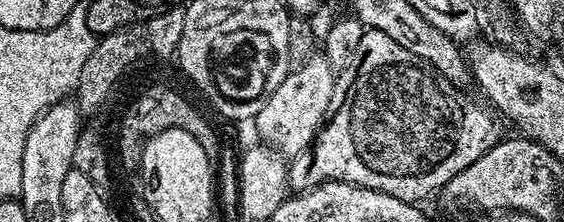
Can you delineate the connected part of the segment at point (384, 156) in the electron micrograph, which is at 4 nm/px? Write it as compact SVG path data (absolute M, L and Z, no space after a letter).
M366 29L364 31L362 40L357 45L355 56L352 57L349 66L336 75L329 108L331 113L321 123L321 128L317 132L317 137L313 140L312 147L304 150L302 154L292 155L291 161L288 163L290 191L304 192L313 190L320 186L322 182L350 182L356 186L378 190L387 196L395 196L404 202L417 204L422 201L420 198L427 197L432 190L440 191L455 175L463 172L463 168L475 164L475 160L479 160L479 156L483 156L483 152L487 152L496 142L502 141L503 138L501 126L497 123L499 121L498 115L488 105L482 104L480 106L479 103L472 102L465 95L462 87L452 86L439 72L435 72L435 68L431 68L431 64L419 60L419 56L407 52L407 48L395 44L395 40L391 40L391 36L387 36L378 30Z

